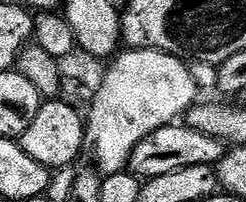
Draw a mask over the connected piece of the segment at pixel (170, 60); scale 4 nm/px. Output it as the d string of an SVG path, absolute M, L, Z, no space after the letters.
M129 49L118 52L111 64L101 86L96 86L93 104L87 109L87 141L90 146L97 145L96 168L105 169L101 171L106 174L122 172L129 164L131 151L143 143L151 131L159 131L159 127L184 118L199 96L189 65L170 53Z

